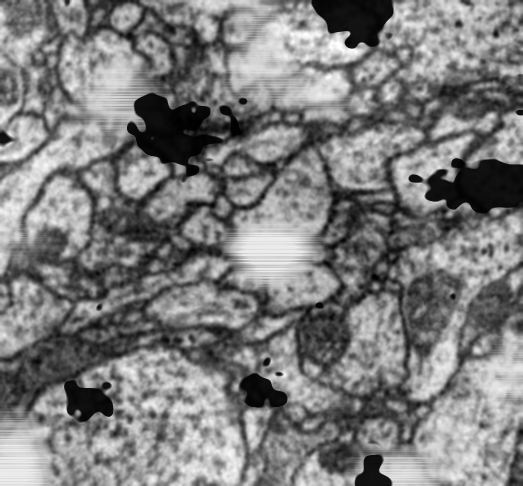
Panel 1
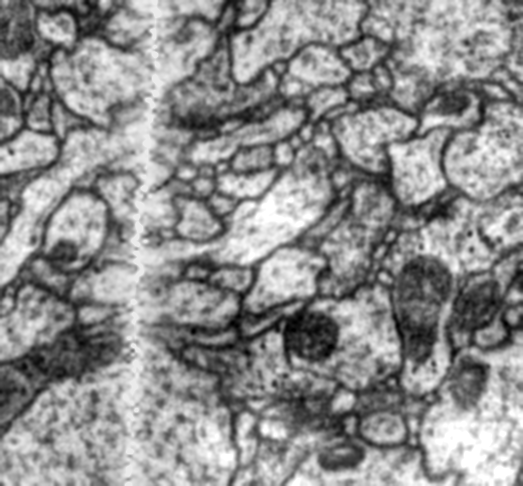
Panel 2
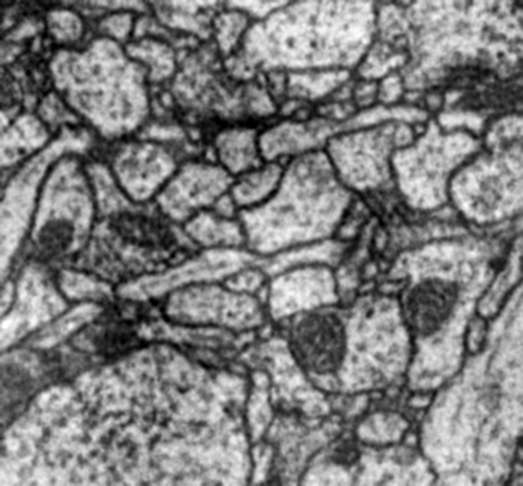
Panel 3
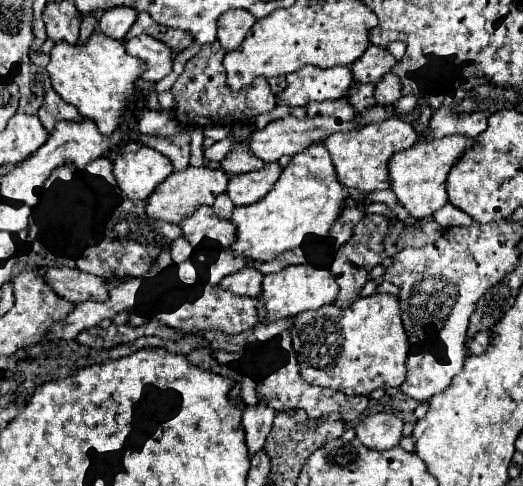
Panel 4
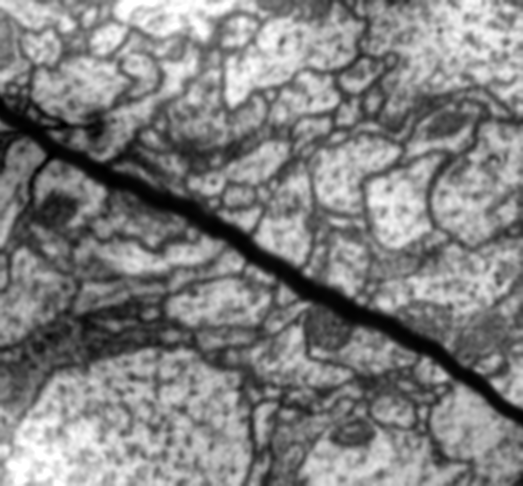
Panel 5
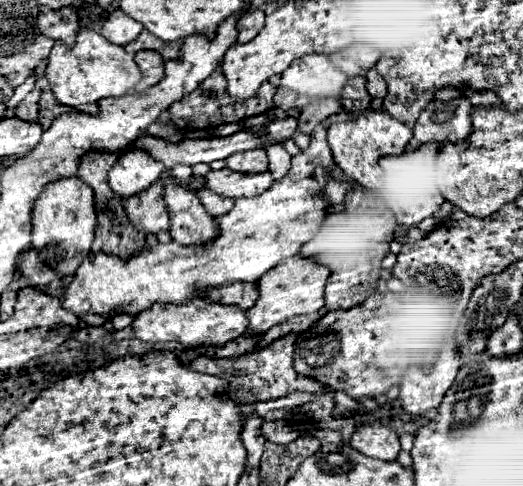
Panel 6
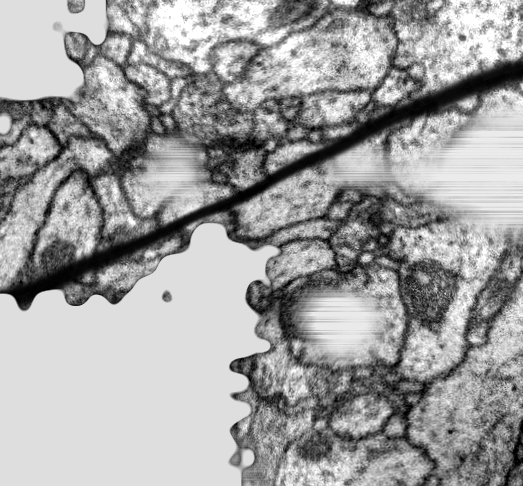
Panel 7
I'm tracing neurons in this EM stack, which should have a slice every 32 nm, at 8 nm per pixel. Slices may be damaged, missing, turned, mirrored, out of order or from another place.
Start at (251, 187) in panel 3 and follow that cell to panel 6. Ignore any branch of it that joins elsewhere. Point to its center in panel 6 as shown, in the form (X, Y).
(237, 185)

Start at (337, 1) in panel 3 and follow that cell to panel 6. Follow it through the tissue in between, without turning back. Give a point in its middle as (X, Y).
(314, 21)

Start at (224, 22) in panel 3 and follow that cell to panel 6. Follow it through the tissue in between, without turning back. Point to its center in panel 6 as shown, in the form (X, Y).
(250, 25)

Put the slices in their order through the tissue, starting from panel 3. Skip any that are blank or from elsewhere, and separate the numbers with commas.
3, 7, 4, 1, 5, 2, 6

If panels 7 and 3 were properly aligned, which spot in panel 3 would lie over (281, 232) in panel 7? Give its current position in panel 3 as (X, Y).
(286, 254)

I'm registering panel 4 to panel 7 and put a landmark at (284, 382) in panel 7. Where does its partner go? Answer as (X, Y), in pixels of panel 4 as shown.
(302, 400)

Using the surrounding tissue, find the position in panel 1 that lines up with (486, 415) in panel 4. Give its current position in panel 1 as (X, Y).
(489, 416)

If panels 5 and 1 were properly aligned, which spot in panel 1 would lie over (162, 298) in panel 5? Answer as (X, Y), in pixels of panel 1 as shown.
(138, 305)

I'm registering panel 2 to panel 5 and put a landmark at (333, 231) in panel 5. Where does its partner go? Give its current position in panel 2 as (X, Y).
(362, 185)

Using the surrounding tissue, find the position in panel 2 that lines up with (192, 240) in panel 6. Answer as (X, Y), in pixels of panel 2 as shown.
(194, 235)

